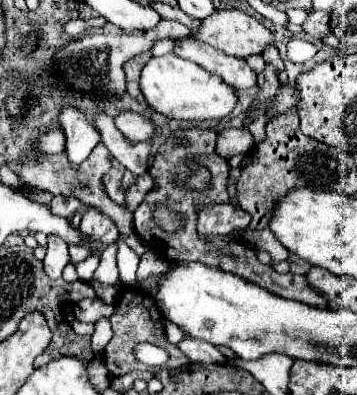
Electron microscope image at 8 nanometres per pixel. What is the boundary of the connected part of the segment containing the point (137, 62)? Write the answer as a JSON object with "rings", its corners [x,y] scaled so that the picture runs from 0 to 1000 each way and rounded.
{"rings":[[[409,129],[409,134],[392,134],[392,139],[370,144],[359,159],[347,159],[353,225],[387,261],[403,261],[403,241],[392,241],[392,180],[398,180],[403,159],[415,159],[420,144],[426,144],[426,129]]]}

